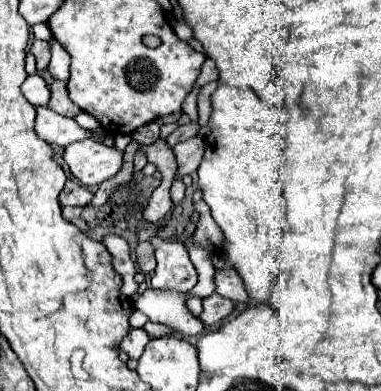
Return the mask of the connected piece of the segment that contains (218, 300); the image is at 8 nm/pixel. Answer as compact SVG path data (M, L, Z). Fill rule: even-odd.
M213 294L209 298L203 300L203 324L205 326L211 326L223 318L227 318L233 310L233 302L219 296L219 294Z

